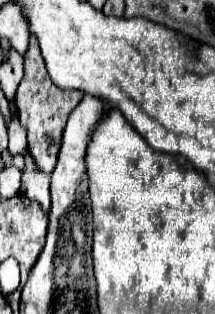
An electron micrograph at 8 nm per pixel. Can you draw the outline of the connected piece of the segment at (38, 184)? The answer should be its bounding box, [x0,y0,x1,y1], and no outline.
[21,153,49,211]

